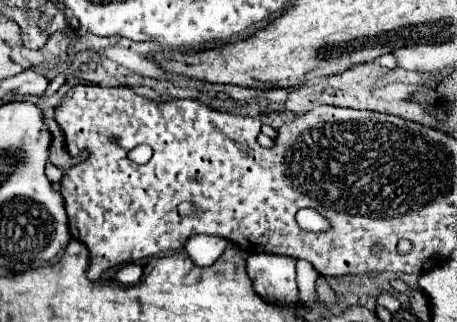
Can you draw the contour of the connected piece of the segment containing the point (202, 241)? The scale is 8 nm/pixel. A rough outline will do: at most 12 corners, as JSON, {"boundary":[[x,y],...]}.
{"boundary":[[194,235],[184,245],[196,265],[212,265],[232,241]]}

